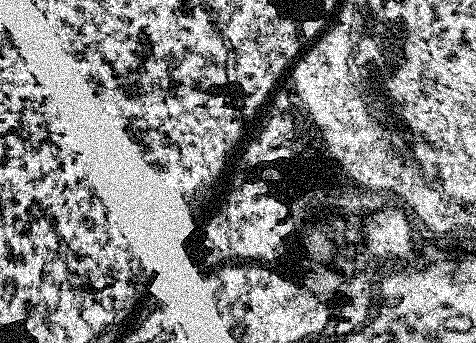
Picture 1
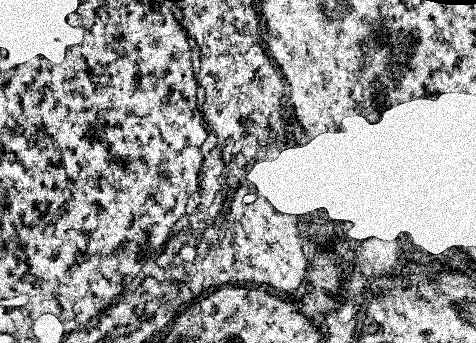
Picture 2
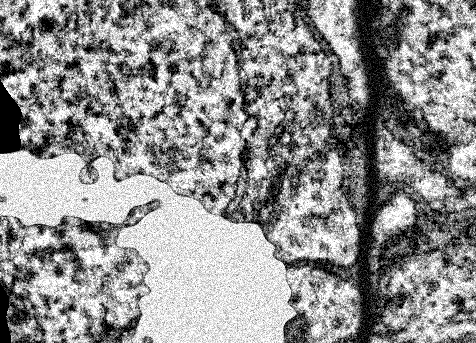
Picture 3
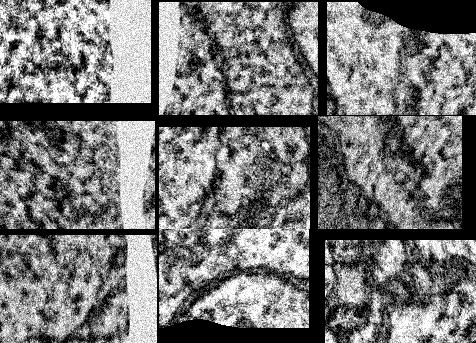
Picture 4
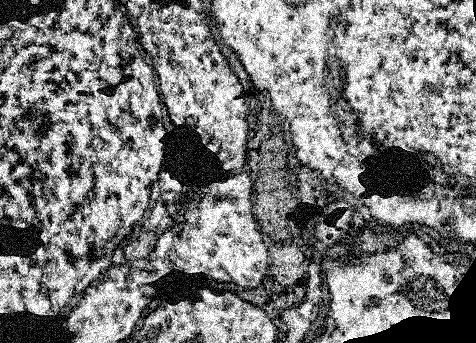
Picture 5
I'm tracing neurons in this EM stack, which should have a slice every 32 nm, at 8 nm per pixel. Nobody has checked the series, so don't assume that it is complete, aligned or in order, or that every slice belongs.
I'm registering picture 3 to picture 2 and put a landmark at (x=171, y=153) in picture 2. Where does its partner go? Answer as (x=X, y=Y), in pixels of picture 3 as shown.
(x=211, y=139)

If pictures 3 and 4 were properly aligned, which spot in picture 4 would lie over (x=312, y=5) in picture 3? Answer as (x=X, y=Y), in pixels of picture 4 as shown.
(x=298, y=27)

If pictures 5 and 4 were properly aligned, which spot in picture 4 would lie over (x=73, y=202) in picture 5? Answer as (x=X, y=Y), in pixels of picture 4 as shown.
(x=98, y=205)

